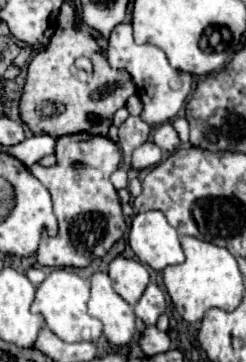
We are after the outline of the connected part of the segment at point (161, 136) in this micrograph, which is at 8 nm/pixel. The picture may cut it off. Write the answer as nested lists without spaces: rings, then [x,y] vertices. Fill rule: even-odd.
[[[170,122],[162,124],[156,128],[154,132],[154,144],[162,150],[162,152],[176,152],[180,148],[180,140],[178,140],[178,134],[176,130],[172,128]]]

